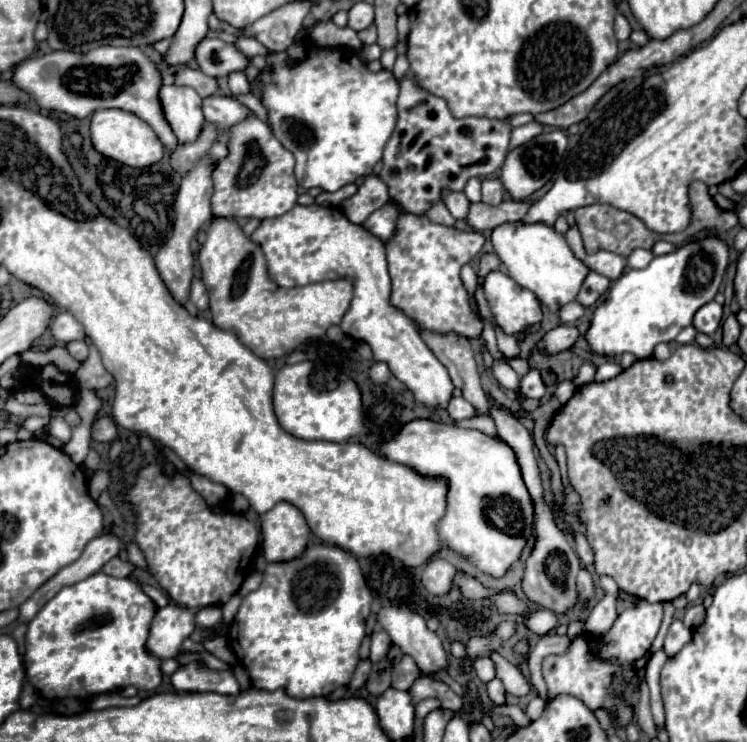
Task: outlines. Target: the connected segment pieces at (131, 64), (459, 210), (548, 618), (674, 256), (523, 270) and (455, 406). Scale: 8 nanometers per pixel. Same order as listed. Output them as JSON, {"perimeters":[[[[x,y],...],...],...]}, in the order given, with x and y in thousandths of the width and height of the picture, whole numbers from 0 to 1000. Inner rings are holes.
{"perimeters":[[[[126,65],[115,73],[67,70],[51,78],[43,75],[19,89],[13,111],[40,127],[54,146],[88,151],[107,162],[137,146],[179,151],[206,173],[225,208],[238,199],[238,189],[220,156],[212,132],[217,119],[217,94],[187,65]]],[[[594,259],[594,275],[600,278],[608,294],[624,296],[629,283],[629,270],[621,264],[621,259]]],[[[718,822],[715,827],[707,830],[704,841],[715,854],[728,857],[728,854],[734,854],[736,849],[742,849],[747,844],[747,836],[736,822]]],[[[948,318],[948,321],[937,321],[937,323],[929,323],[929,326],[921,326],[921,329],[910,332],[910,334],[905,334],[897,342],[873,348],[873,353],[865,361],[859,361],[859,364],[838,364],[819,383],[819,388],[814,391],[809,407],[803,407],[801,415],[795,418],[793,437],[790,437],[787,447],[784,447],[787,464],[793,466],[793,472],[798,477],[825,480],[825,477],[843,474],[843,477],[849,477],[857,485],[859,482],[870,482],[870,477],[873,477],[878,464],[902,458],[910,445],[916,445],[918,439],[926,437],[926,429],[934,420],[934,415],[940,415],[950,404],[956,404],[959,394],[964,391],[967,375],[972,369],[975,350],[977,350],[975,329],[967,326],[959,318]]],[[[672,302],[659,310],[659,329],[680,361],[680,372],[699,388],[707,388],[715,394],[715,399],[723,404],[726,412],[731,412],[736,420],[747,420],[755,410],[771,404],[774,391],[790,367],[763,337],[758,329],[758,321],[747,315],[742,307],[731,302]]],[[[605,536],[605,544],[600,544],[600,558],[605,566],[621,566],[621,563],[635,563],[637,553],[627,539]]]]}

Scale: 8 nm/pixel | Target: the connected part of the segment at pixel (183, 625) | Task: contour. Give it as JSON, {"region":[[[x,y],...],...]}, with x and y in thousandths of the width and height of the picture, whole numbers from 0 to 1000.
{"region":[[[225,814],[222,819],[214,819],[203,836],[198,876],[214,889],[233,887],[246,860],[252,860],[260,852],[260,846],[260,825],[238,814]]]}

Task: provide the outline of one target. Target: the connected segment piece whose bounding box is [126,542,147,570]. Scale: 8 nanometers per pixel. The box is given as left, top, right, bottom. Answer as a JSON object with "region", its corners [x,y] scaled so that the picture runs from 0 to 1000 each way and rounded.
{"region":[[[174,730],[169,739],[169,744],[171,748],[171,753],[174,757],[177,757],[179,761],[187,764],[191,768],[195,768],[195,755],[189,744],[186,741],[185,735],[181,730]]]}

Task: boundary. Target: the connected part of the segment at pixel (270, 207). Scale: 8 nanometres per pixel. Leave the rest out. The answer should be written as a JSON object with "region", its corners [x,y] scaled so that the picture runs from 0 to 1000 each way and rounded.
{"region":[[[337,156],[311,173],[311,189],[305,191],[305,202],[305,213],[300,213],[284,235],[286,291],[353,296],[378,291],[396,275],[399,248],[394,237],[394,210],[369,189],[359,167],[353,167],[345,156]]]}

